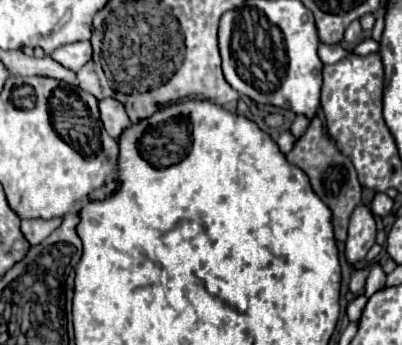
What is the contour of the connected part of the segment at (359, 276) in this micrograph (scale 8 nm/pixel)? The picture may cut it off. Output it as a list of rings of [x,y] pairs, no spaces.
[[[366,265],[366,267],[359,270],[353,270],[349,283],[349,290],[352,293],[356,294],[362,289],[364,289],[369,271],[370,271],[369,265]]]

